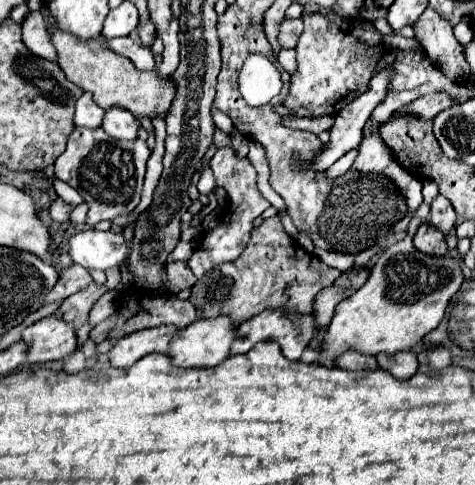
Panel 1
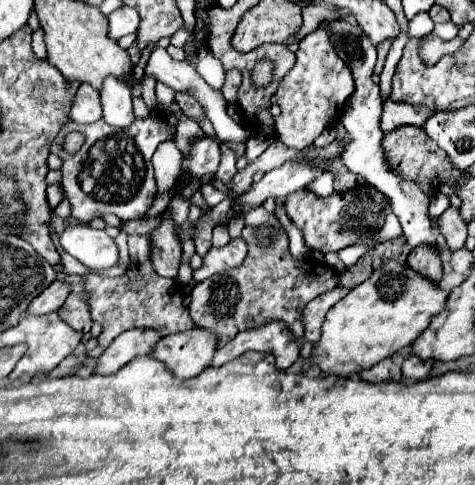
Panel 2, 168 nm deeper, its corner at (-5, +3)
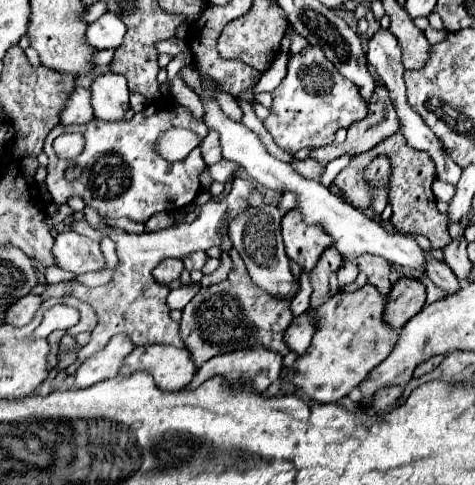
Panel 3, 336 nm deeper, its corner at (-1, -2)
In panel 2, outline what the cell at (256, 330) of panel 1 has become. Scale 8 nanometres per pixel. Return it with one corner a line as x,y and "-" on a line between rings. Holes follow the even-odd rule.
281,322
265,324
261,328
239,332
231,342
219,348
211,360
211,366
223,366
225,362
255,350
255,352
269,352
275,356
277,370
287,370
299,358
299,342
293,338
289,330

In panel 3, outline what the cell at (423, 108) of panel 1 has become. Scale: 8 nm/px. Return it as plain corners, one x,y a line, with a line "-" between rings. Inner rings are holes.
379,85
373,93
369,115
361,119
359,123
353,123
347,133
347,141
341,145
325,145
311,153
313,159
327,165
331,159
341,157
345,153
357,155
373,149
379,141
387,139
393,133
401,131
401,123
397,121
397,113
393,109
393,103
389,99
389,93
385,85

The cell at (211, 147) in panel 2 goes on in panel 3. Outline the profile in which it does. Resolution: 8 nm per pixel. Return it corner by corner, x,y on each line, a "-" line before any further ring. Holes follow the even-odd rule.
159,97
151,101
141,113
137,113
133,119
123,119
115,123
105,123
99,119
93,119
85,125
57,125
45,139
43,151
49,157
47,167
47,187
57,205
65,205
69,197
81,197
85,205
93,207
101,217
119,219
127,217
137,223
145,223
153,213
165,211
169,201
173,199
173,211
185,209
191,205
191,201
199,193
199,175
205,169
205,161
201,155
201,147
195,147
189,157
181,161
167,161
163,159
155,143
159,135
163,135
171,127
185,127
191,129
203,139
207,135
207,127
203,121
197,121
191,117
189,109
181,107
173,97
-
67,131
79,131
85,137
85,149
75,161
65,161
53,157
51,143
53,137
67,133
-
69,167
79,167
83,173
75,181
65,179
65,171

